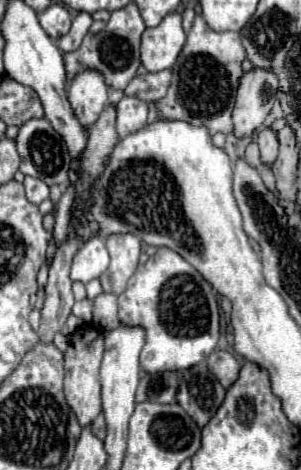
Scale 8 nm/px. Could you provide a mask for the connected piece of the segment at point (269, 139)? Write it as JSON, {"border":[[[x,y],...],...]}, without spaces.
{"border":[[[264,129],[258,133],[258,147],[260,147],[260,159],[262,163],[272,169],[276,157],[278,157],[278,139],[272,129]]]}

